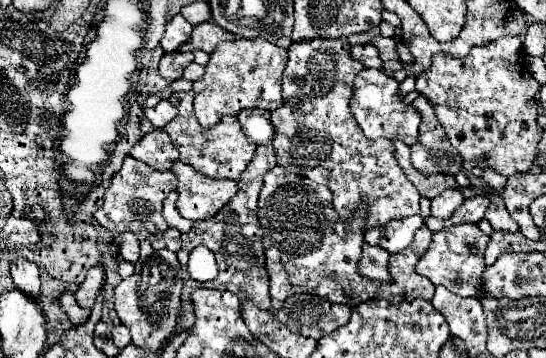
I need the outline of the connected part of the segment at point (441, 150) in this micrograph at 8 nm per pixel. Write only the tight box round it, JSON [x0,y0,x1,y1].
[411,96,461,176]

